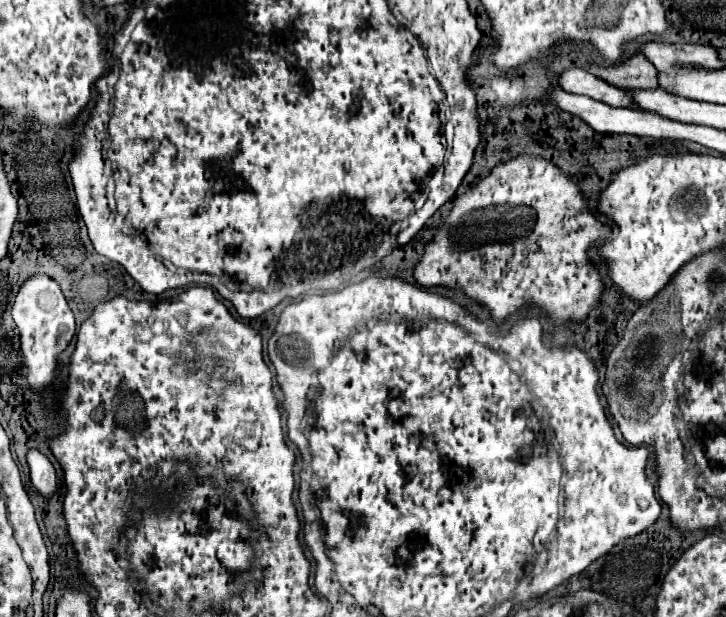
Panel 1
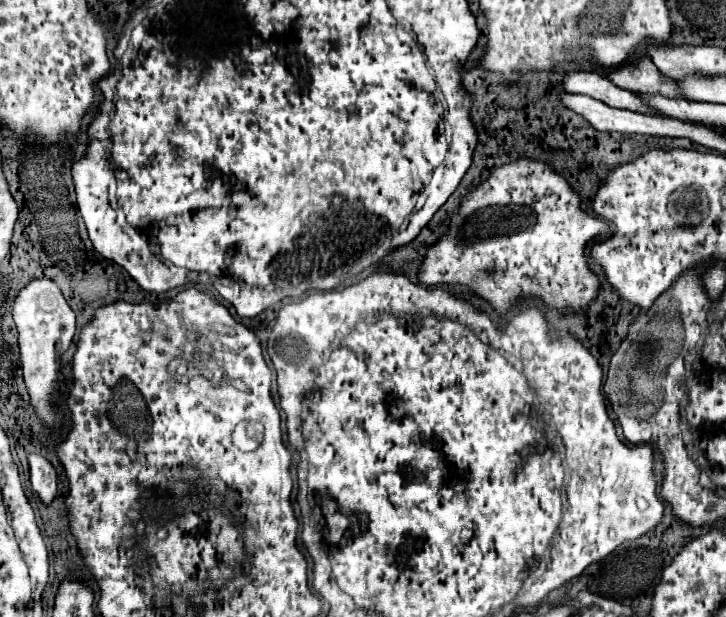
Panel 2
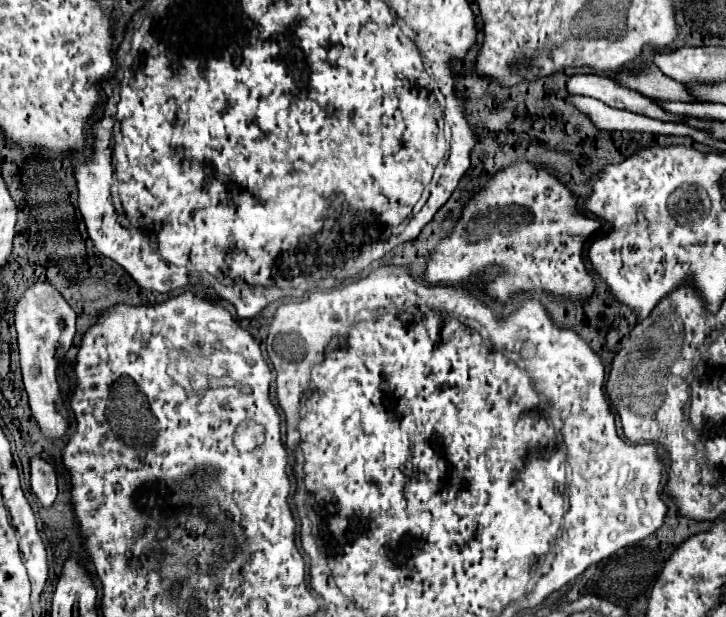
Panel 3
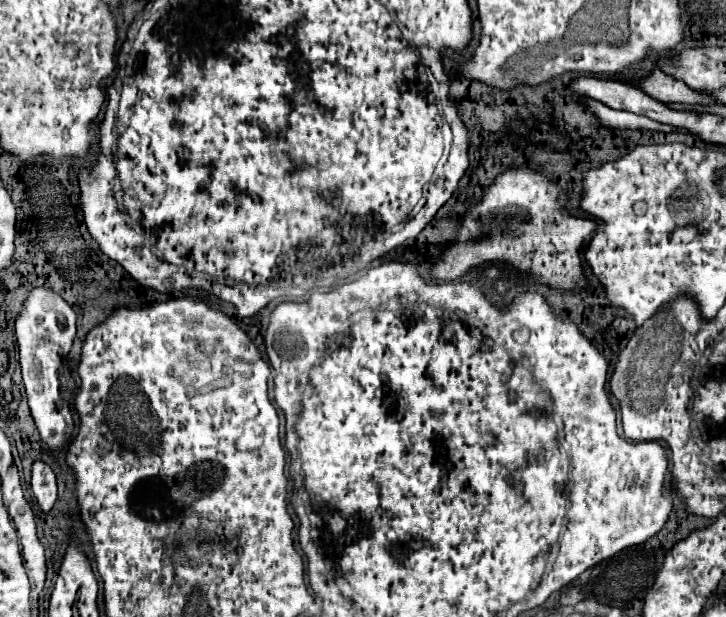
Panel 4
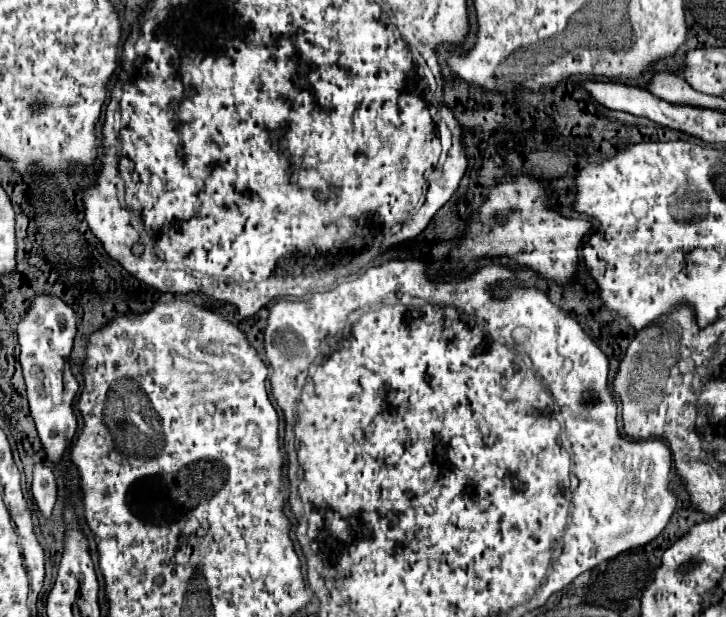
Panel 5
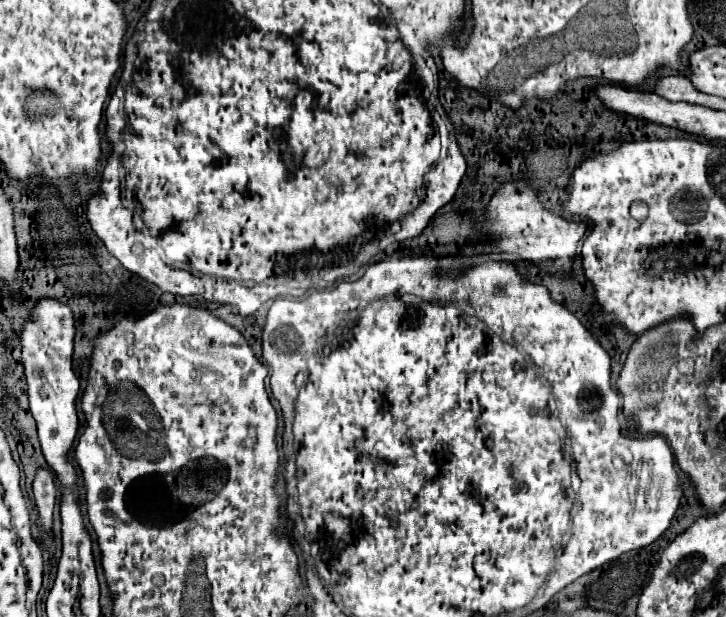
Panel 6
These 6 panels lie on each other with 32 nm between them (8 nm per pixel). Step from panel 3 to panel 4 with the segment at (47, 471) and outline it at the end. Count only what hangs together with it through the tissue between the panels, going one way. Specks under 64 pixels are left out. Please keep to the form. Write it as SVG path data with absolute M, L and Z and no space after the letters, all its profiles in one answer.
M36 460L32 464L32 492L40 504L40 508L44 512L50 512L50 508L54 506L56 502L56 476L52 472L52 468L42 462L42 460Z

